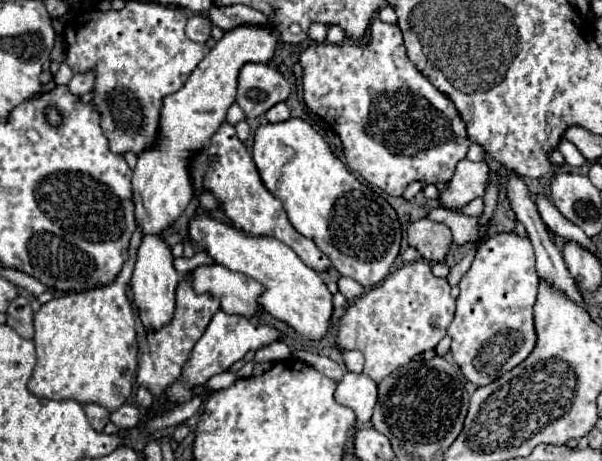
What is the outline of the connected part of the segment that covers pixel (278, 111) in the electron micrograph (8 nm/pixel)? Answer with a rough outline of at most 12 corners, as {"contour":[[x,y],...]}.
{"contour":[[277,103],[265,113],[267,121],[287,121],[291,109],[287,103]]}

